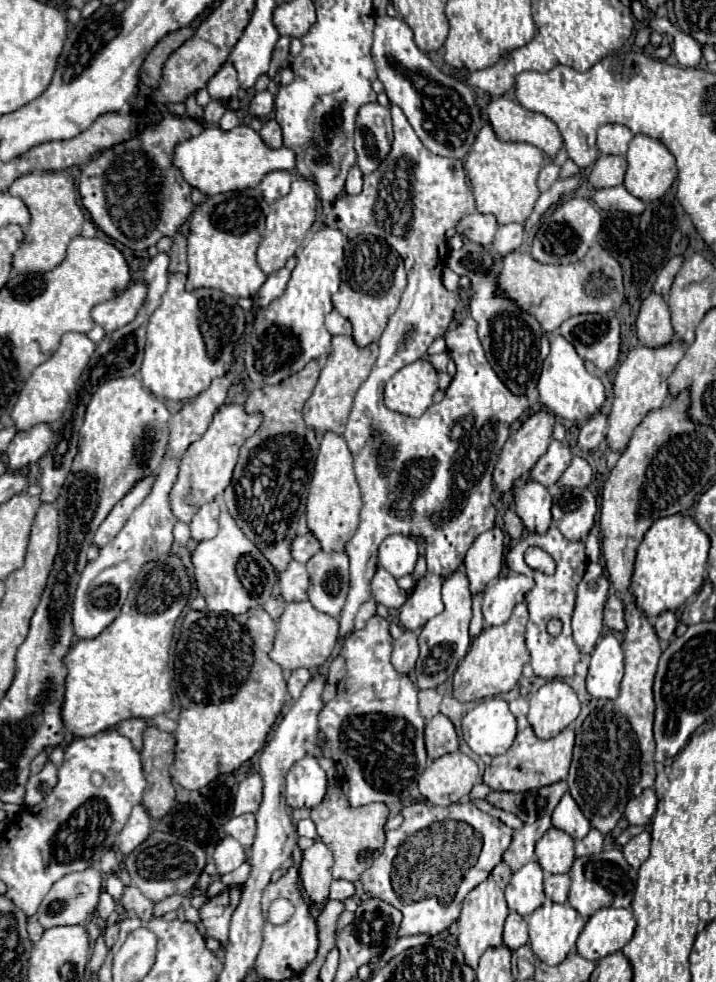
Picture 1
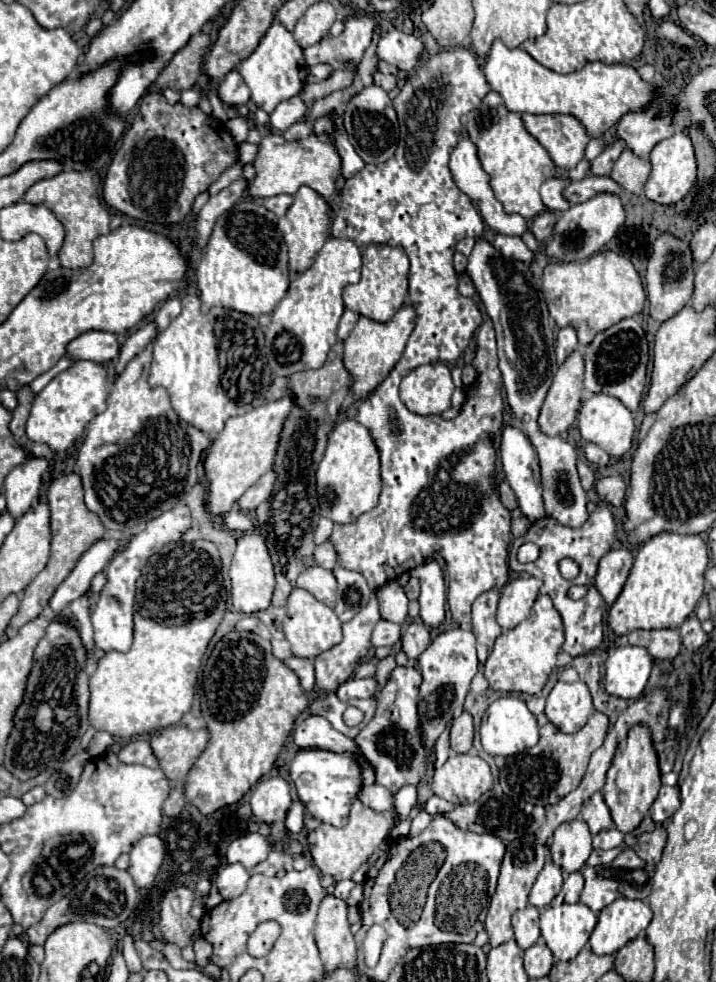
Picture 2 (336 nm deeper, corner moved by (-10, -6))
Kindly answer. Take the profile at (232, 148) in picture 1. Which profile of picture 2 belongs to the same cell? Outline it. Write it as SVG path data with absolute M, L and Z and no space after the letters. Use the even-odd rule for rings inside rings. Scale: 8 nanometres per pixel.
M267 134L259 144L259 152L253 166L255 178L249 182L251 198L295 194L301 186L309 186L323 198L329 198L335 192L335 180L341 174L341 158L335 146L321 142L315 134L311 134L311 138L297 142L287 142L279 134Z

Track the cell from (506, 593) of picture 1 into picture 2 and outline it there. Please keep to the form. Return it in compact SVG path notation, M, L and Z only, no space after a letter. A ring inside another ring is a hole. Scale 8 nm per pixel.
M524 572L515 580L511 580L501 590L501 600L497 608L497 624L509 630L509 628L515 628L519 622L523 622L529 616L529 610L541 586L543 586L541 580Z

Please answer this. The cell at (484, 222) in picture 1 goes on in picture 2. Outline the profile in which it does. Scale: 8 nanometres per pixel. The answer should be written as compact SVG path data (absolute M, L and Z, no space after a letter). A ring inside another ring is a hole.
M497 234L493 240L493 246L507 258L515 258L521 262L531 262L531 258L533 258L533 252L523 244L523 240L519 236Z

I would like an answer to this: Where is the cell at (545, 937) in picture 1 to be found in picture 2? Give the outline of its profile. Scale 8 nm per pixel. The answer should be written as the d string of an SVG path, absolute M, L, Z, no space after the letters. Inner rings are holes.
M585 904L549 906L541 912L541 936L555 960L571 960L589 942L597 914Z

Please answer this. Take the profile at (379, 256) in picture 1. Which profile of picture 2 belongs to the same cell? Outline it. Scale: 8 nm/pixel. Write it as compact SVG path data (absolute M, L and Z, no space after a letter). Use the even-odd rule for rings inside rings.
M371 244L363 250L363 272L361 280L353 286L343 290L343 302L349 310L375 320L375 322L389 322L393 314L405 306L407 288L409 288L409 260L399 246L383 246Z

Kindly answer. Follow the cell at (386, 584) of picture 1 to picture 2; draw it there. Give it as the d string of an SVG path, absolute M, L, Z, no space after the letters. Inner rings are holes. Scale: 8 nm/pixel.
M397 580L387 582L387 586L379 590L379 608L381 608L383 620L403 624L407 618L407 604L409 600Z

